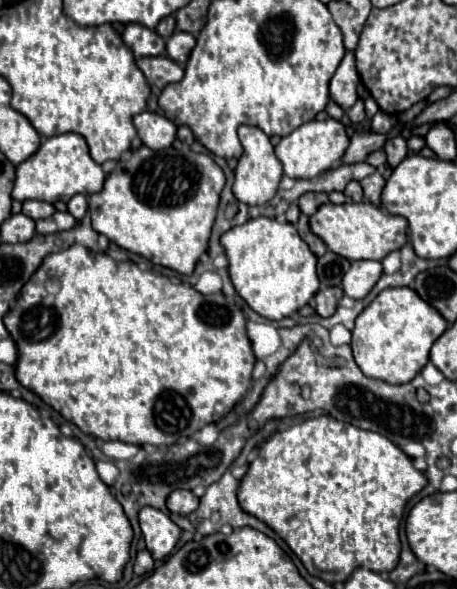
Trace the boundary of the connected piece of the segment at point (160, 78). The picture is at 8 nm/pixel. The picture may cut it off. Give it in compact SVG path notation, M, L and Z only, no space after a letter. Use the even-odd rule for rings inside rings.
M153 56L153 58L139 58L137 66L143 70L145 78L149 80L151 86L157 86L159 90L163 90L167 84L179 82L183 78L183 68L173 62L167 56Z

